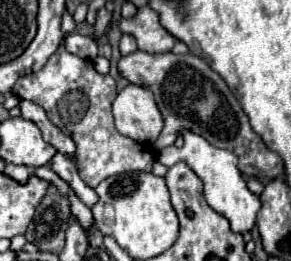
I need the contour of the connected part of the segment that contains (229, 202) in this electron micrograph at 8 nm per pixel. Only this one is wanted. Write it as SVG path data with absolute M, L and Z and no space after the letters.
M184 131L184 147L182 149L172 149L172 151L158 151L158 161L166 167L172 167L178 161L184 161L190 165L190 169L200 177L204 183L204 199L206 203L220 215L224 215L232 227L232 231L244 235L254 227L256 213L260 209L260 199L258 195L250 193L246 187L246 181L242 179L242 173L238 171L236 155L232 151L222 151L212 147L204 137L194 135L192 131Z

